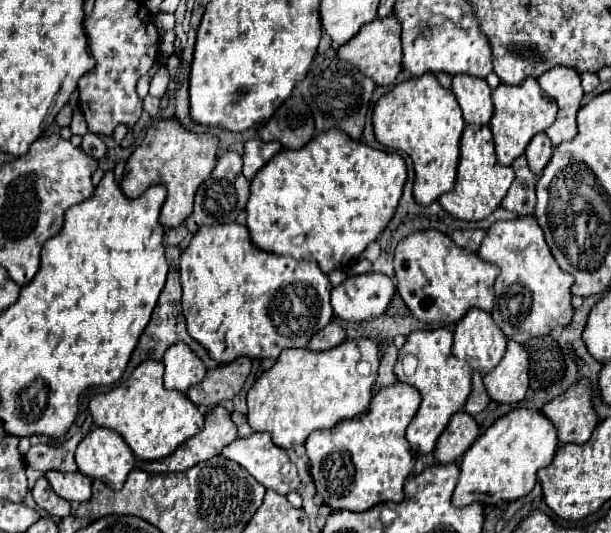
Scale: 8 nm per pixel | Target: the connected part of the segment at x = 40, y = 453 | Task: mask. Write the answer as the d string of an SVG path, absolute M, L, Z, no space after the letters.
M74 434L70 440L66 440L62 446L32 446L26 454L26 464L34 470L40 472L50 472L50 470L58 470L58 472L76 472L76 462L74 462L74 452L76 446L80 444L82 434Z

